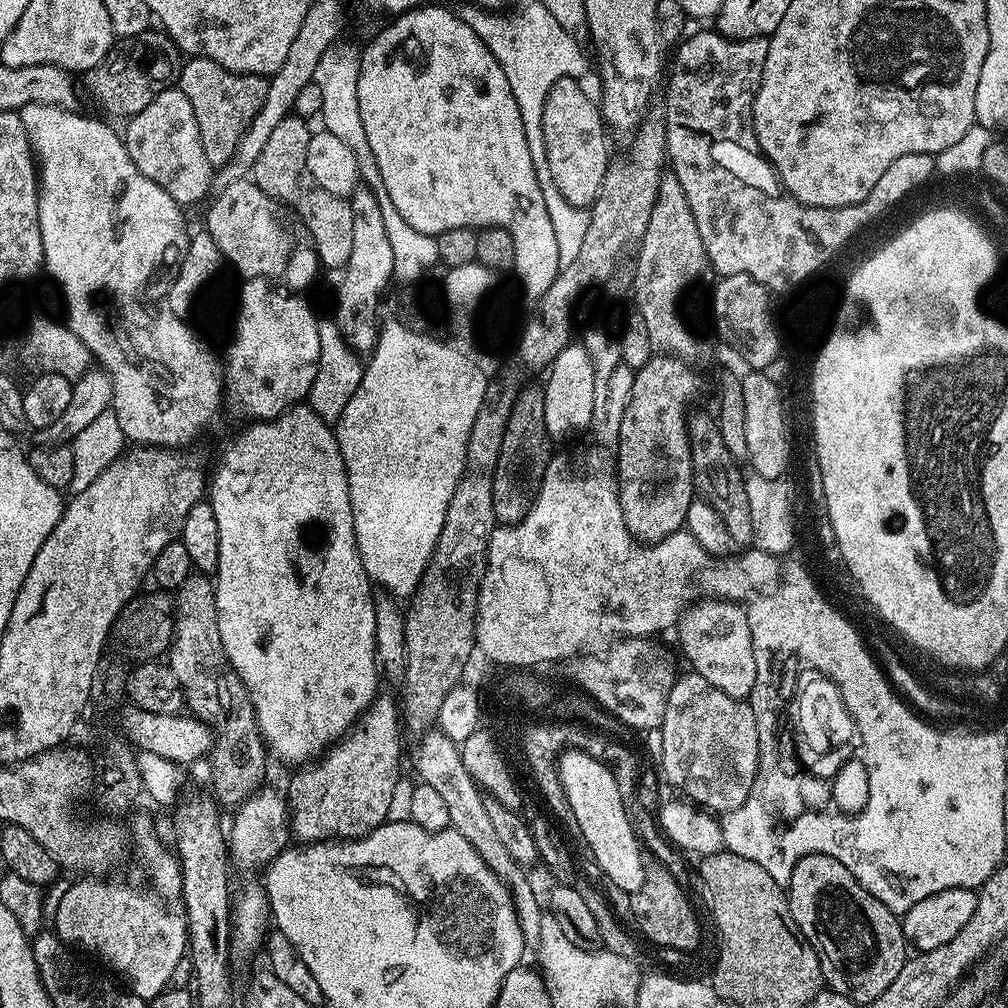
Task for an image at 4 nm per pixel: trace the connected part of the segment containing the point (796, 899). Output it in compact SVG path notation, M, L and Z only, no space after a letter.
M811 853L797 862L786 887L786 895L798 930L802 930L818 954L825 985L831 991L850 998L858 1006L871 1006L878 994L882 994L882 990L886 990L886 986L898 978L898 970L902 970L910 958L910 948L904 939L904 925L897 913L878 902L878 898L874 898L874 894L863 888L854 874L850 874L850 870L838 862L838 858L818 853Z

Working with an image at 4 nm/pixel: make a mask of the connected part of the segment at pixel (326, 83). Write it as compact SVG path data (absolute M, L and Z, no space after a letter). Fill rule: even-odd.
M333 46L322 54L318 61L318 70L314 83L322 90L322 108L318 116L323 131L335 134L338 139L358 158L361 173L375 174L378 162L374 162L374 150L370 150L370 138L366 138L366 130L362 127L362 114L358 111L358 74L360 73L360 53L357 48L340 48Z

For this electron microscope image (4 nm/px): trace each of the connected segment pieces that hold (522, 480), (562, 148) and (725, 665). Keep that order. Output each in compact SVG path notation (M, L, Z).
M537 386L537 388L520 388L516 393L516 401L512 407L510 418L506 422L506 434L502 434L502 450L498 454L498 466L494 470L494 514L496 515L497 521L500 524L517 524L522 518L526 518L526 514L530 510L530 506L535 502L538 490L542 486L542 478L546 474L546 466L550 463L554 455L554 440L549 436L547 428L544 425L546 422L544 402L544 389L543 387Z
M569 78L558 81L552 87L543 110L542 132L546 138L546 160L550 178L554 182L554 186L558 186L558 194L562 194L562 198L566 198L566 202L570 202L572 206L587 209L600 195L600 187L604 181L610 157L608 157L608 140L604 137L604 132L606 133L604 118L600 114L597 101L593 97L591 100L580 89L580 83L579 79Z
M700 599L684 609L678 625L680 648L692 663L689 664L691 671L702 674L706 682L722 690L722 694L730 694L730 698L744 700L751 697L760 679L760 668L756 664L758 650L751 644L745 609L735 600Z

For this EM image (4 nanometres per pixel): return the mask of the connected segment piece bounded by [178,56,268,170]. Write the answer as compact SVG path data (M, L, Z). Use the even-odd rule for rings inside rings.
M194 56L183 61L178 86L182 90L182 94L186 94L186 98L190 98L194 118L198 118L198 134L202 138L202 151L211 162L213 169L218 170L226 161L232 159L238 142L244 131L250 126L254 114L258 114L258 110L262 110L262 102L266 102L267 79L254 74L231 72L218 66L218 62L207 60L204 56Z

